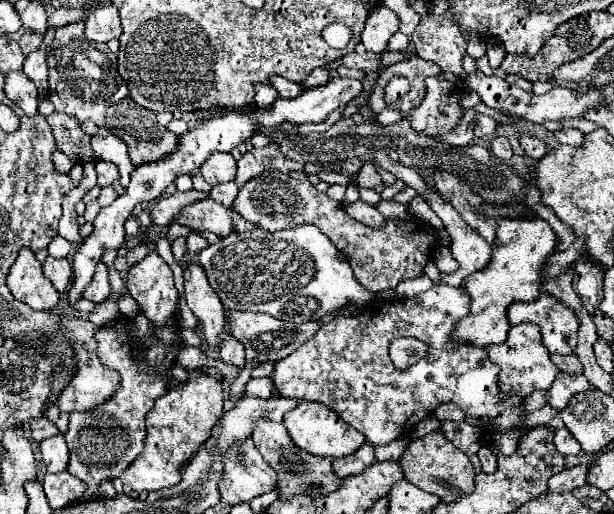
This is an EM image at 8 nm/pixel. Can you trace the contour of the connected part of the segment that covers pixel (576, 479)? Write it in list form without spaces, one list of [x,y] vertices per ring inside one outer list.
[[[578,464],[574,468],[568,468],[568,470],[562,470],[560,474],[554,474],[550,478],[550,492],[570,492],[572,488],[578,488],[578,486],[584,486],[586,484],[586,474],[588,474],[588,468],[590,464]]]

